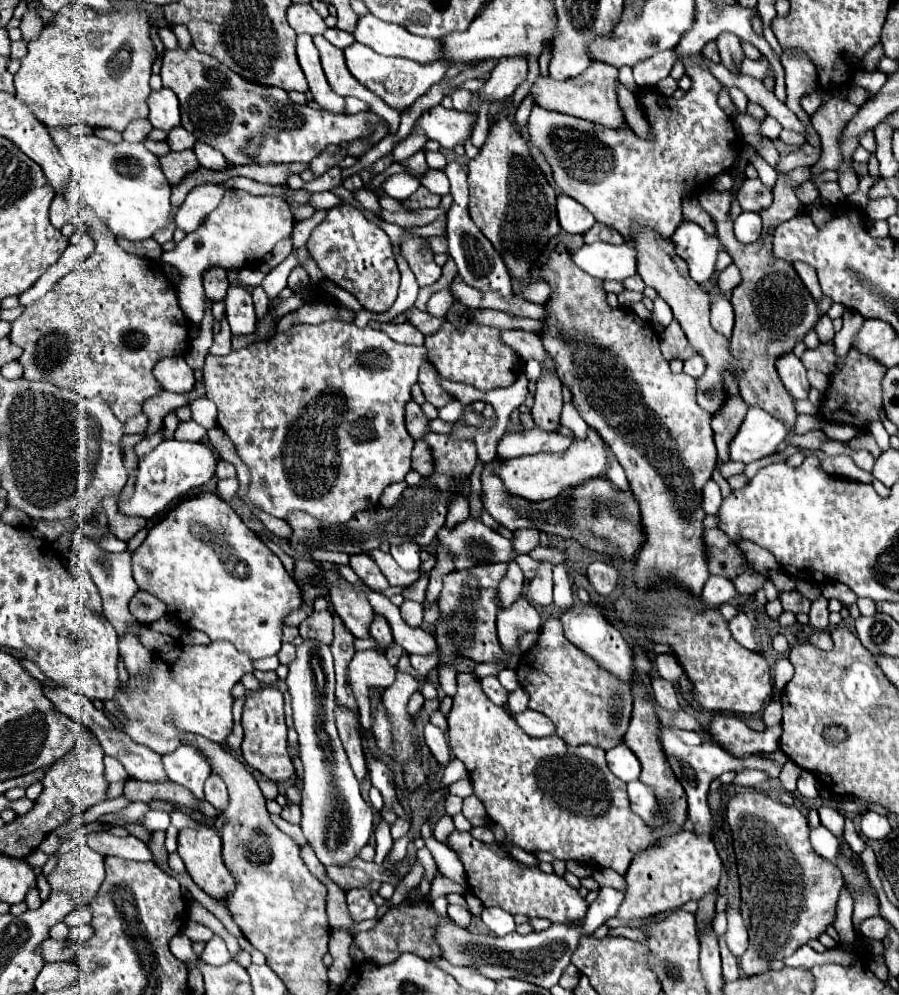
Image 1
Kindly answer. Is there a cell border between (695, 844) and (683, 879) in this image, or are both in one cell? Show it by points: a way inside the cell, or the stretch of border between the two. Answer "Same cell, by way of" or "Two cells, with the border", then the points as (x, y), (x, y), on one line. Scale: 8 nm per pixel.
Same cell, by way of (694, 863)

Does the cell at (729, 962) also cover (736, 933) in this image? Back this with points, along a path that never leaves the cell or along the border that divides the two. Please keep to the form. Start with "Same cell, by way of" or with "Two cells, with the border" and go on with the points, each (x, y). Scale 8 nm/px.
Two cells, with the border (723, 936), (726, 945), (728, 946), (728, 949), (732, 952), (732, 955), (734, 955), (734, 957), (736, 957), (736, 959), (739, 960)

